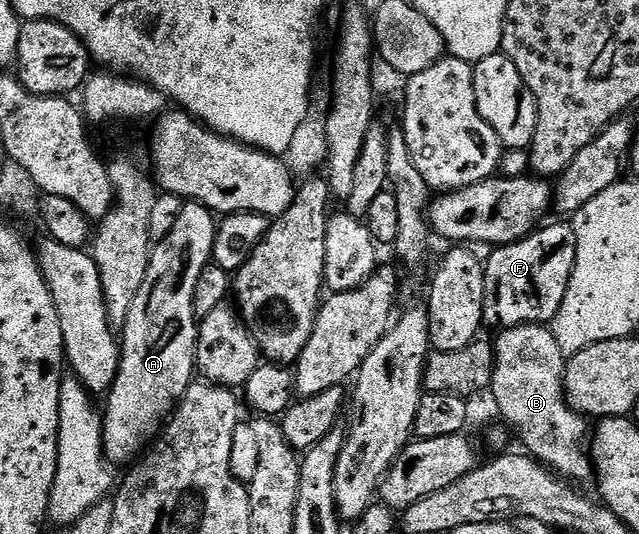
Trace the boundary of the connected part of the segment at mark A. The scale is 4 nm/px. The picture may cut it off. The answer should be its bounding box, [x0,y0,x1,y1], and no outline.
[102,201,217,466]

